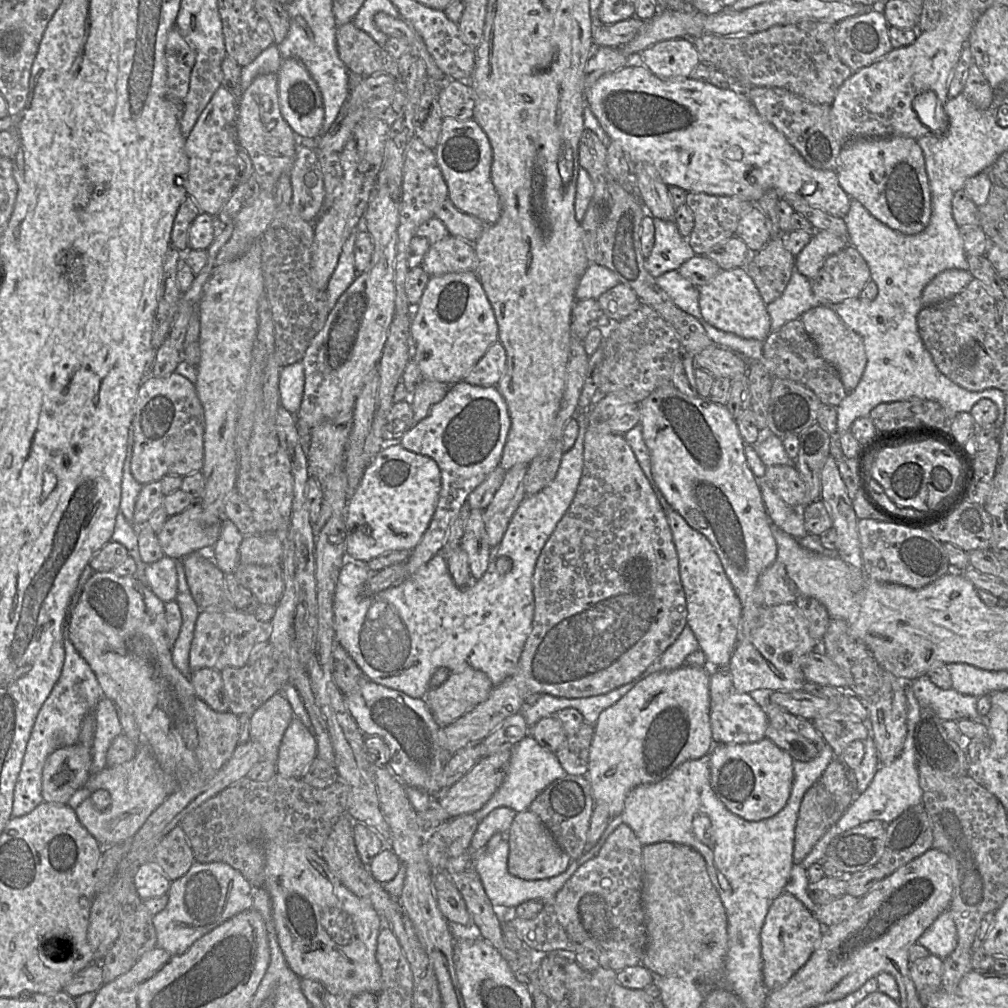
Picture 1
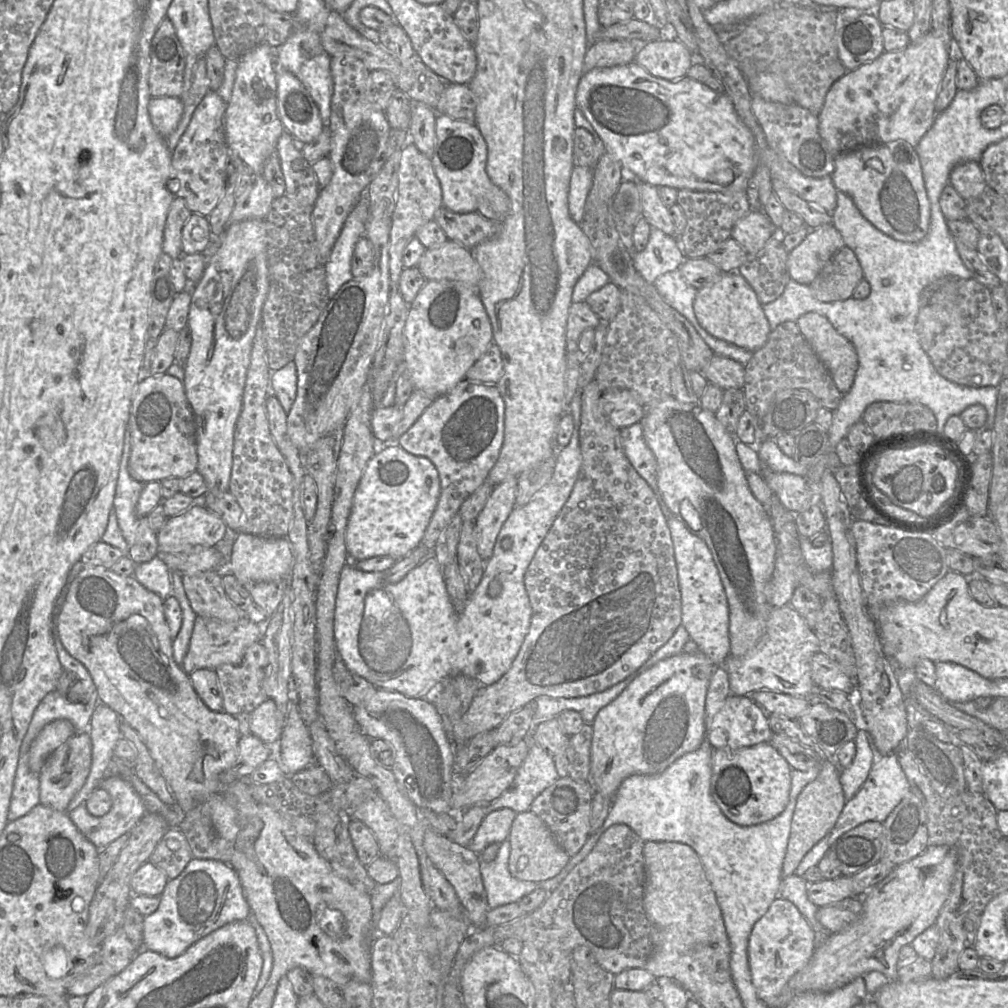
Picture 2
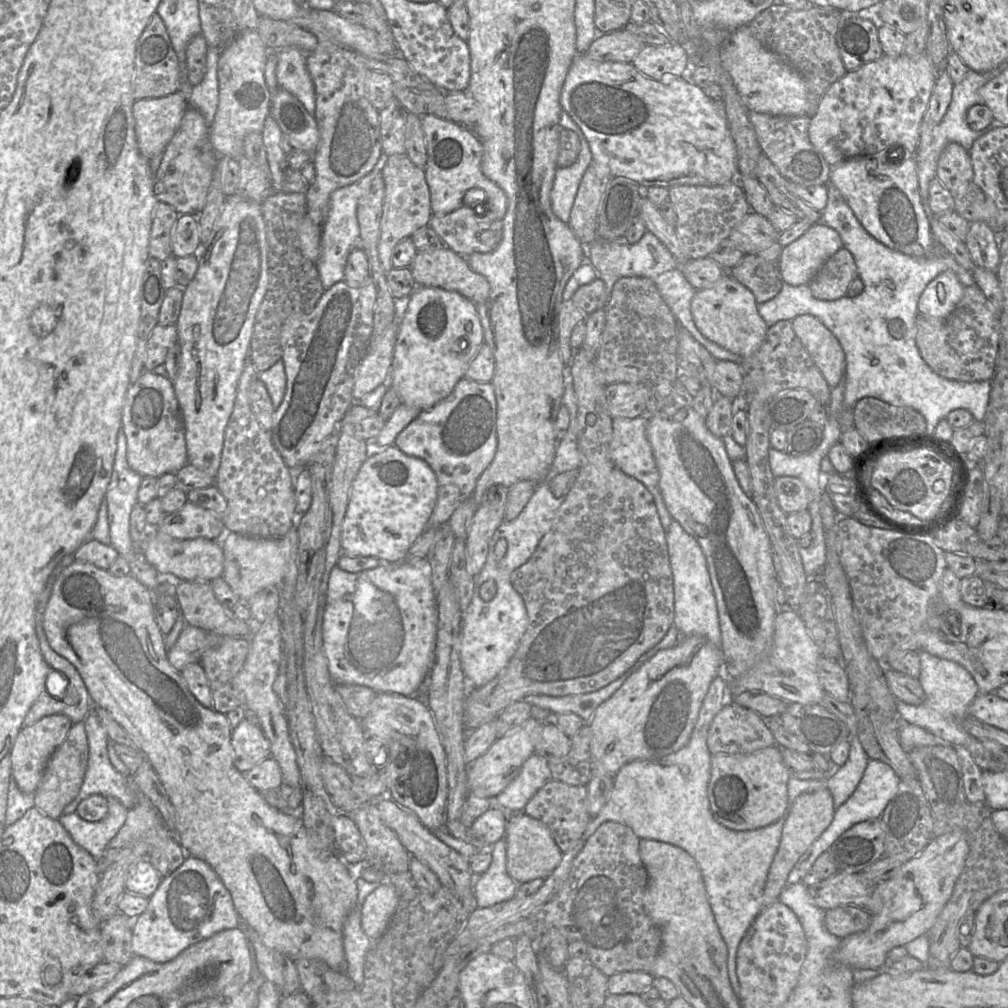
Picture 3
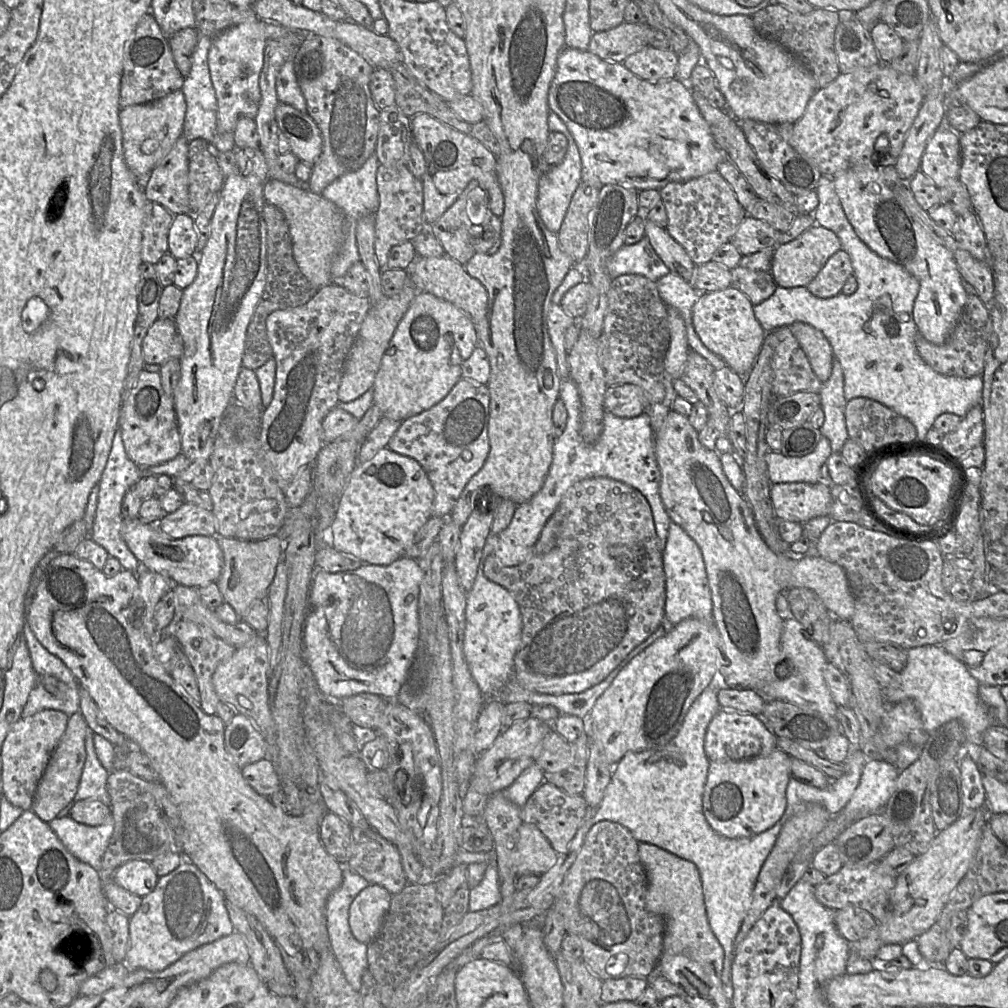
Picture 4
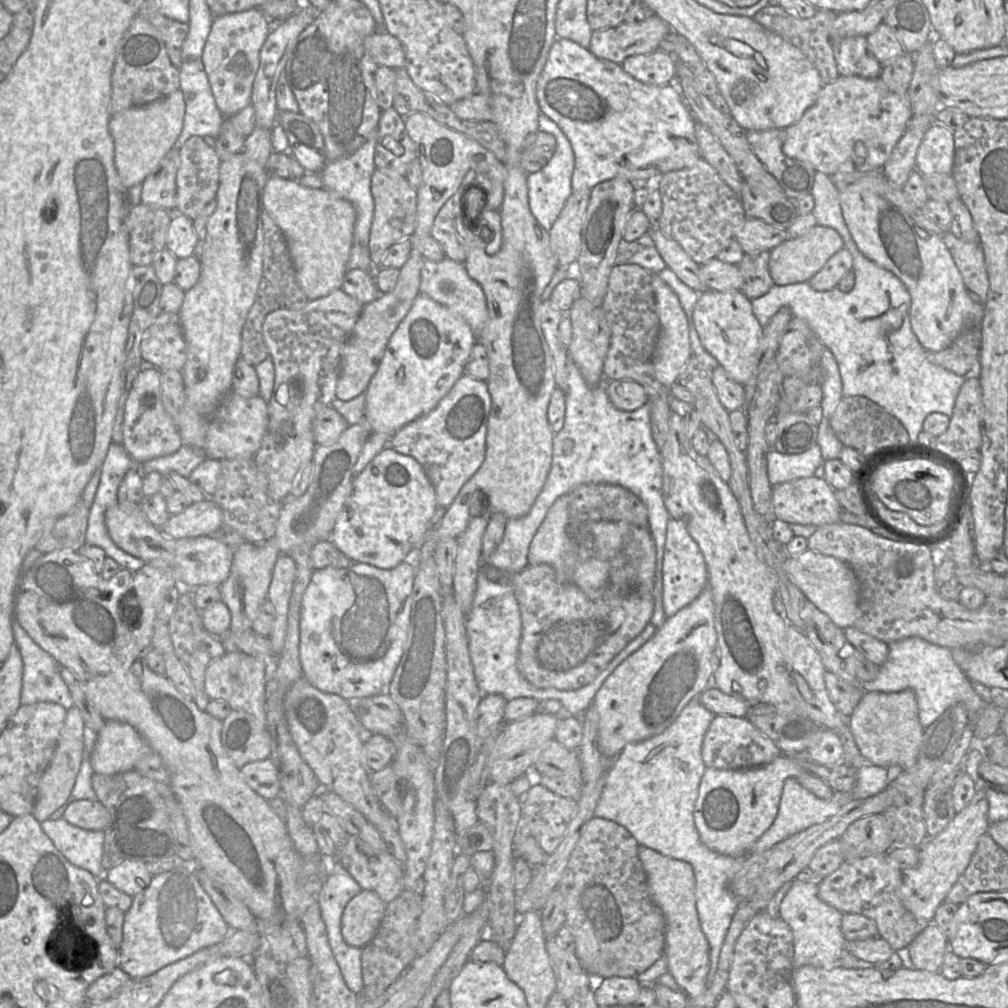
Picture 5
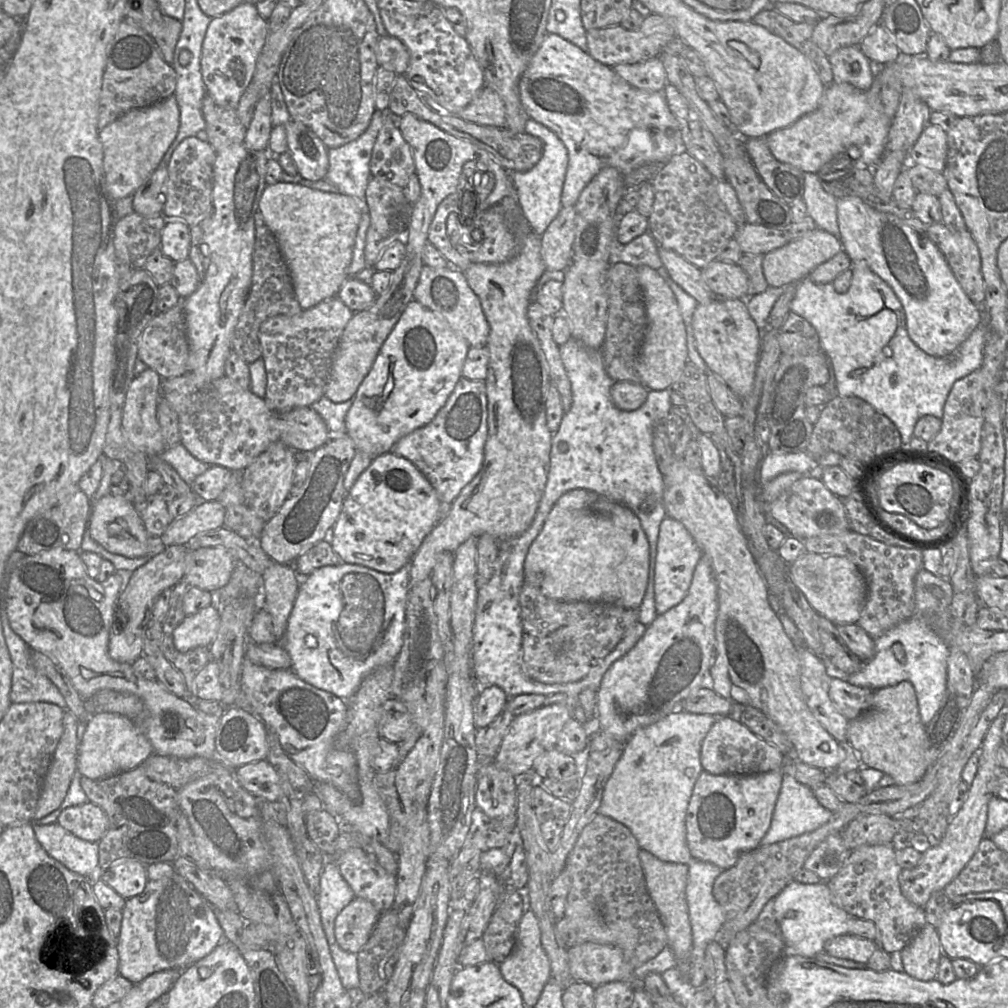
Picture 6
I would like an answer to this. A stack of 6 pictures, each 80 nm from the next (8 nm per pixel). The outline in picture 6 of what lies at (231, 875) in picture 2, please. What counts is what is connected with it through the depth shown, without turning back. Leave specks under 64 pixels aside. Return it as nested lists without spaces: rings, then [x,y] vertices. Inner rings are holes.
[[[175,872],[159,880],[148,880],[140,894],[126,899],[121,913],[121,928],[116,939],[118,974],[133,984],[159,971],[185,969],[207,956],[224,941],[223,931],[216,919],[214,908],[185,878]]]

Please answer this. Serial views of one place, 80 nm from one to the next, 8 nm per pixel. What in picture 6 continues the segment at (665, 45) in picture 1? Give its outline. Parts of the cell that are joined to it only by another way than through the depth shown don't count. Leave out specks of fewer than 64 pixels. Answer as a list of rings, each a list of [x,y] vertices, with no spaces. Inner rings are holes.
[[[661,58],[633,63],[618,64],[613,70],[633,87],[650,92],[663,91],[667,82],[667,74]]]

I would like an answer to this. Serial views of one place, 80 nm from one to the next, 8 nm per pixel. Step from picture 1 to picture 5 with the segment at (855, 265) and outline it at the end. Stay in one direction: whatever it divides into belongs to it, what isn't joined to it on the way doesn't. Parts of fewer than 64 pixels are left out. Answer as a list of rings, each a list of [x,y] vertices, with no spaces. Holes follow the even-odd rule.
[[[842,248],[829,258],[808,283],[815,291],[831,290],[837,287],[841,278],[852,270],[852,265],[852,255],[847,249]]]

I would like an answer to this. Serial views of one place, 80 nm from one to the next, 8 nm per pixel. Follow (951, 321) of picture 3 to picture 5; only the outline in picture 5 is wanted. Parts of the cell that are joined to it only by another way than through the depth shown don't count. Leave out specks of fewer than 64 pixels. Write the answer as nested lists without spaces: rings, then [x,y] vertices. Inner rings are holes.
[[[972,328],[962,332],[947,348],[939,352],[927,351],[927,359],[933,364],[962,376],[972,367],[975,361],[980,361],[981,331],[980,328]]]

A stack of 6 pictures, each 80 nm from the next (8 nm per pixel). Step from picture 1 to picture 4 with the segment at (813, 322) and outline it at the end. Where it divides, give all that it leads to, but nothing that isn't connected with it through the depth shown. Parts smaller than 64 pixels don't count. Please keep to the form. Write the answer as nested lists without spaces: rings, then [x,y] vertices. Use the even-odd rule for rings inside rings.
[[[794,322],[789,328],[805,352],[814,374],[822,383],[827,381],[832,372],[834,355],[826,337],[803,322]]]

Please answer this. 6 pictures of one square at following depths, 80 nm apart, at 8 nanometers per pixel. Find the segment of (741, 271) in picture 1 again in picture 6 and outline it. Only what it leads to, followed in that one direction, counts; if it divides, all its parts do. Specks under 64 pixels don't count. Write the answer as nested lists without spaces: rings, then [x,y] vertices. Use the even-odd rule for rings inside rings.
[[[716,298],[709,304],[698,304],[692,327],[697,350],[710,373],[720,378],[742,400],[749,397],[754,386],[762,331],[751,318],[746,300]]]

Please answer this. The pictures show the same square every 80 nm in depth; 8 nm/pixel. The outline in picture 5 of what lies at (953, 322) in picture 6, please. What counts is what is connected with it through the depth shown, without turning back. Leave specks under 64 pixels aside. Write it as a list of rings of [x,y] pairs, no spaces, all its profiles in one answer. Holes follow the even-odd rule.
[[[848,185],[839,191],[839,203],[858,250],[878,266],[892,272],[908,290],[911,329],[926,351],[942,351],[962,332],[980,326],[983,305],[970,299],[941,236],[924,231],[895,204],[871,192],[868,187]]]

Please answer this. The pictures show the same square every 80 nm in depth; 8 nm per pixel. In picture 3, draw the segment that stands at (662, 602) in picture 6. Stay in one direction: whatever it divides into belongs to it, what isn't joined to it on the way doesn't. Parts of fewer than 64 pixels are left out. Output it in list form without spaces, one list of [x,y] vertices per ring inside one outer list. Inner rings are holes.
[[[672,520],[667,530],[667,547],[674,585],[674,624],[681,636],[698,635],[721,647],[717,604],[705,555],[697,540],[679,522]]]

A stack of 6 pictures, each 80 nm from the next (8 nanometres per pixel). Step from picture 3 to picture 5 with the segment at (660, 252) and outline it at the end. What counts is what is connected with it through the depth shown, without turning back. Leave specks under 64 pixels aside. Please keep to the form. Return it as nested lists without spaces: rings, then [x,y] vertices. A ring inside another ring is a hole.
[[[649,232],[633,242],[626,243],[622,240],[615,264],[636,264],[652,275],[666,268]]]

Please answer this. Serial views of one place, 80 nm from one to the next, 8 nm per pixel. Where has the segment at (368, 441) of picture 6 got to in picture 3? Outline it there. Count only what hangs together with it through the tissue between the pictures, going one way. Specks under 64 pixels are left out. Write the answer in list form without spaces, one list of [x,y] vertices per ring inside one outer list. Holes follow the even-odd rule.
[[[418,287],[409,297],[399,326],[390,388],[396,391],[402,405],[426,411],[451,394],[483,344],[483,328],[472,301],[454,291]]]

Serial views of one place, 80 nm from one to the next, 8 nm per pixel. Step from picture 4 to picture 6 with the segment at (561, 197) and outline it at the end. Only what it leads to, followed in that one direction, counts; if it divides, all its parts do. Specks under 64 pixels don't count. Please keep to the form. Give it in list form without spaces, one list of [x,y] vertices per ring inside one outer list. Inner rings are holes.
[[[529,119],[525,133],[538,137],[543,142],[543,154],[539,162],[528,171],[508,171],[513,182],[517,200],[536,234],[542,236],[562,209],[561,197],[566,177],[569,156],[561,139],[545,125]]]

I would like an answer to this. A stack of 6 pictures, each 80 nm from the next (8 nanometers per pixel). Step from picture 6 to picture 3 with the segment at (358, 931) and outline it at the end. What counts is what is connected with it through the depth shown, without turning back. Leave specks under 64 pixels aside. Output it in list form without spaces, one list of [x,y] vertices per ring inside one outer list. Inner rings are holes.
[[[390,884],[380,885],[365,898],[361,905],[361,925],[372,941],[387,929],[398,900],[399,894]]]

